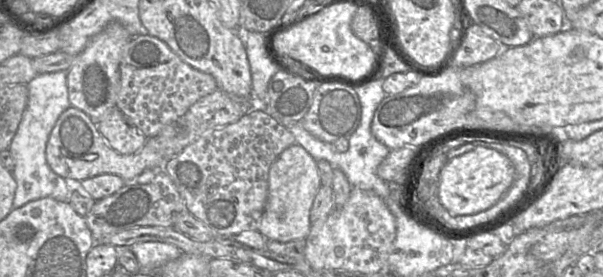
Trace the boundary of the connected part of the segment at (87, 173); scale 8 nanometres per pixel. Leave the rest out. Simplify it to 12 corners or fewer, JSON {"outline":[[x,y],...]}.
{"outline":[[70,106],[46,144],[65,179],[133,180],[169,160],[160,137],[120,154],[94,120]]}

